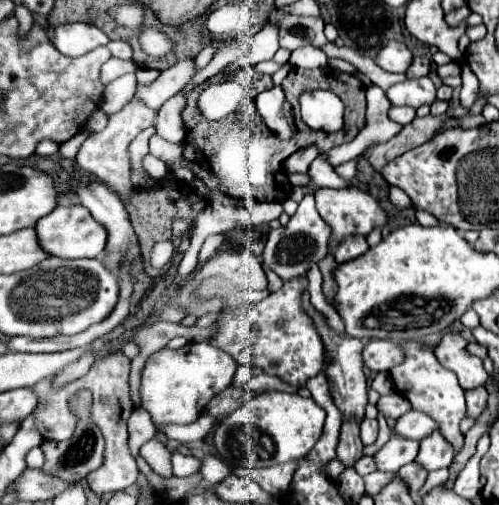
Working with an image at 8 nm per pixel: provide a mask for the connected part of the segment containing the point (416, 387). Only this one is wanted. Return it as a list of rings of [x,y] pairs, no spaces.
[[[405,343],[405,361],[391,369],[393,383],[397,387],[397,393],[401,393],[415,411],[423,411],[425,415],[431,415],[439,423],[439,431],[445,433],[447,439],[454,448],[454,454],[458,454],[464,445],[464,435],[460,431],[461,419],[465,417],[465,395],[461,385],[457,383],[457,377],[453,371],[439,365],[437,357],[431,351],[421,349],[417,343]]]

